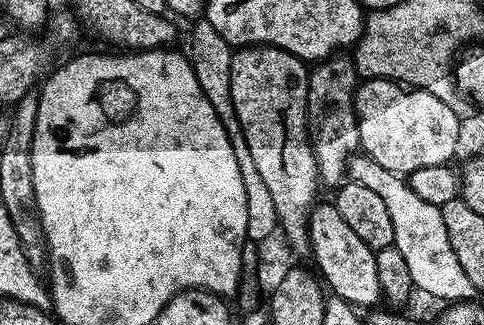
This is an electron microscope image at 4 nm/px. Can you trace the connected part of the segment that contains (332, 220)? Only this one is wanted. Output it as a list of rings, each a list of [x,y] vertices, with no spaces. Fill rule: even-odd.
[[[333,203],[315,204],[310,210],[309,227],[312,261],[318,264],[317,272],[325,288],[333,296],[342,297],[355,307],[377,306],[384,294],[376,271],[375,250],[370,249],[368,243],[364,243],[364,239],[360,239],[360,235],[348,227],[348,223],[344,223],[344,218]]]

